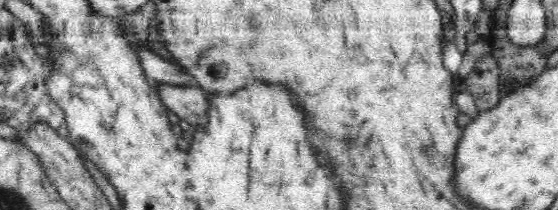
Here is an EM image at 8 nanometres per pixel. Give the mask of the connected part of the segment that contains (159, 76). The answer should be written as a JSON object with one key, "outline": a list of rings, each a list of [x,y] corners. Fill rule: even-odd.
{"outline":[[[139,46],[137,49],[141,67],[150,81],[177,86],[193,87],[198,85],[197,81],[190,77],[189,72],[185,72],[177,63],[163,59],[145,46]]]}

